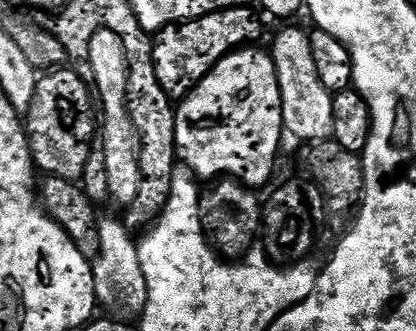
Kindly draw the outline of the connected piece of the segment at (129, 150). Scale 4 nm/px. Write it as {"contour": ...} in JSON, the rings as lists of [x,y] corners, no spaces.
{"contour":[[[101,28],[91,38],[87,49],[88,56],[89,68],[93,71],[91,84],[95,89],[100,111],[101,108],[105,111],[103,131],[99,136],[99,147],[105,151],[105,173],[109,183],[109,196],[117,199],[122,206],[128,206],[135,202],[141,185],[141,139],[137,133],[137,127],[133,125],[133,120],[129,116],[127,50],[123,50],[123,42],[119,38],[119,34]]]}

